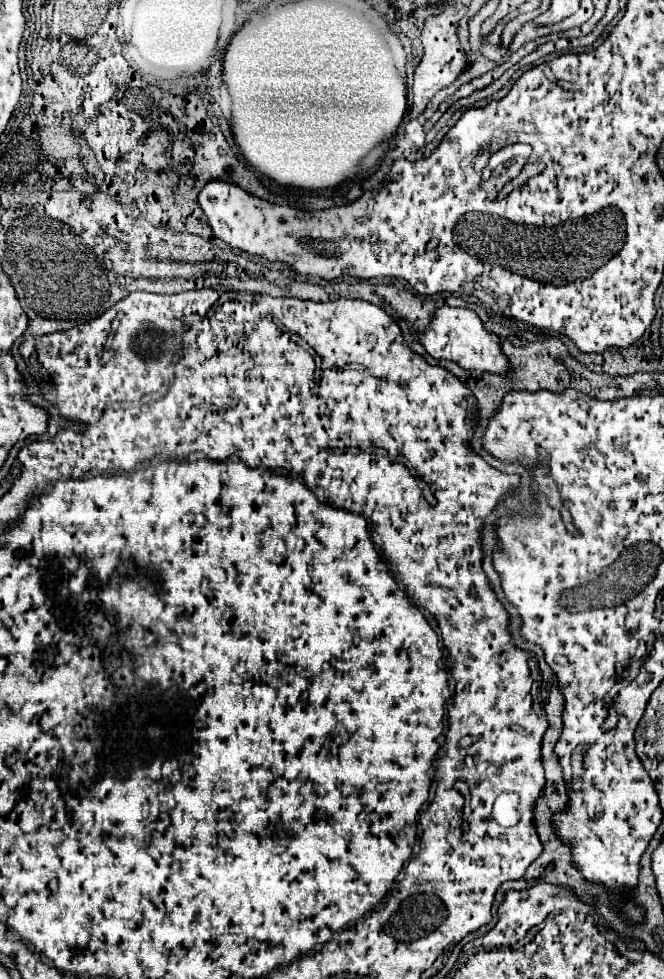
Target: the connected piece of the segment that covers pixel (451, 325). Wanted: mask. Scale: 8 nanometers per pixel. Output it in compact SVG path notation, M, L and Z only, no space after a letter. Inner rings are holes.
M442 307L436 311L436 319L430 323L430 327L420 337L424 349L436 357L436 359L452 359L464 369L474 371L506 371L506 359L498 347L498 337L488 333L478 319L478 315L470 309L452 309Z

